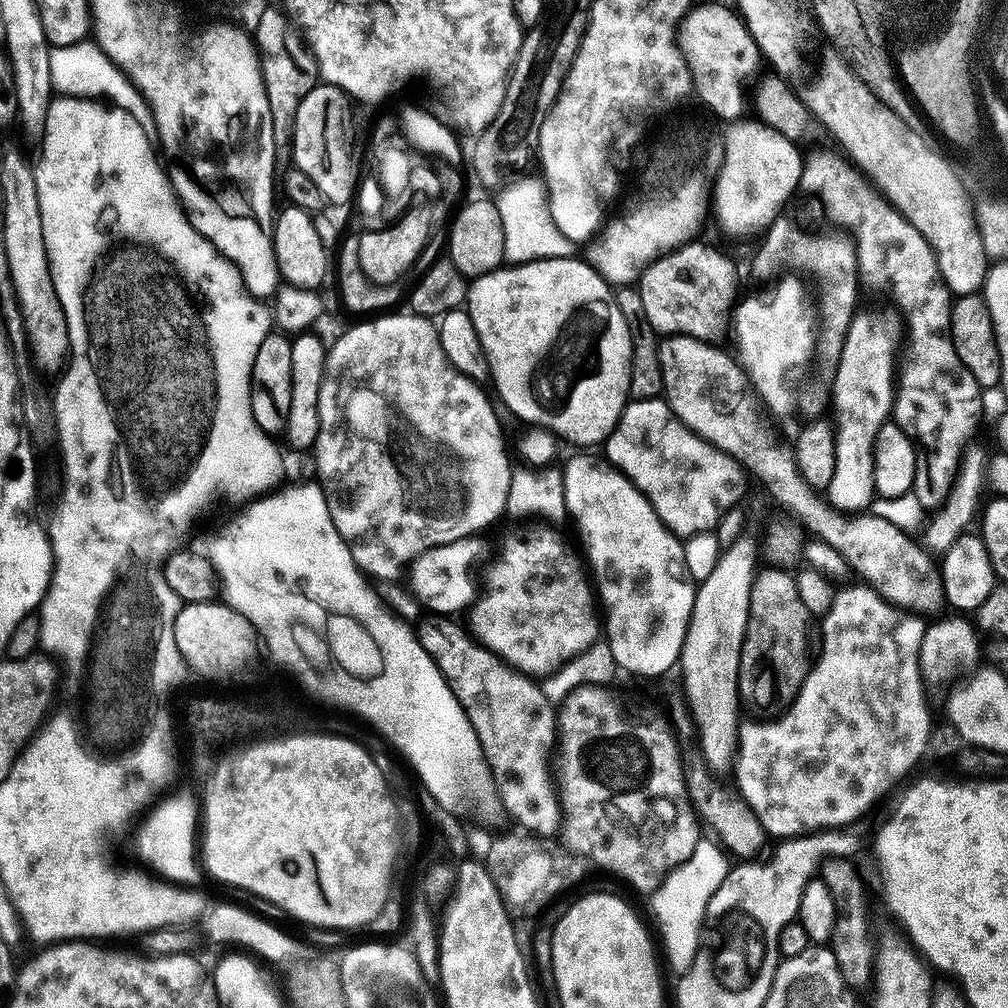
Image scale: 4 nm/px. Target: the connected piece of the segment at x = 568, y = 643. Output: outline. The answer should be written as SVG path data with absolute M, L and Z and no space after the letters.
M524 528L521 532L516 532L513 536L508 536L500 544L500 553L496 556L496 561L488 568L488 573L484 576L484 597L480 601L477 599L471 605L472 608L472 628L470 632L481 645L499 657L510 668L515 668L517 672L523 672L533 678L544 678L556 671L561 664L567 664L575 656L585 652L592 644L597 643L599 634L602 632L602 620L596 617L596 608L598 612L598 600L594 595L593 585L590 583L589 573L586 571L586 564L583 559L555 532L552 528Z

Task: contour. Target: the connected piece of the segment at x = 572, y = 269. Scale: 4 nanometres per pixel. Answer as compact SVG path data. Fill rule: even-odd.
M559 256L553 260L529 260L527 264L512 264L501 266L484 276L477 276L469 283L468 299L466 301L466 316L473 320L474 330L480 340L480 348L485 362L488 363L490 381L496 387L500 400L520 420L525 420L528 426L539 426L548 432L559 435L572 444L596 444L603 445L614 426L619 422L624 412L624 406L630 397L630 370L632 369L632 339L630 330L626 326L626 318L622 318L622 310L618 310L613 289L607 280L601 278L596 269L588 263L587 259L576 260L572 256Z

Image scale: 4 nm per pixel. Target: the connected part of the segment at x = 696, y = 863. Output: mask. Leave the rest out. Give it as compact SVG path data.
M701 838L696 841L694 854L668 873L655 892L651 893L652 912L656 915L656 924L664 939L664 952L668 955L669 966L676 974L683 974L694 962L696 951L702 943L706 906L714 890L718 890L726 878L730 867L730 860L727 859L729 857L719 843L711 844L707 838Z

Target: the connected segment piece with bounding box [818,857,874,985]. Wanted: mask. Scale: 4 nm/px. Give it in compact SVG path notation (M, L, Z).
M830 857L818 869L819 879L836 897L838 915L836 927L832 930L830 947L836 954L836 961L845 981L849 985L860 984L869 979L874 968L874 946L868 940L868 922L864 918L864 888L860 885L860 876L856 873L853 861L846 857Z

